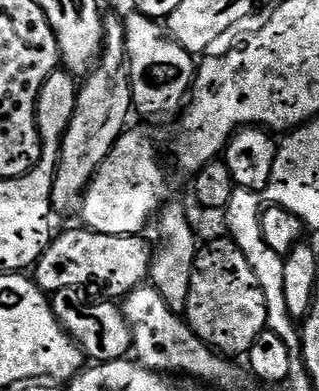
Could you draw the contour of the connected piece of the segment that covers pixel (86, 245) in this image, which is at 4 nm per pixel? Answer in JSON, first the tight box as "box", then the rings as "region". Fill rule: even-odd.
{"box":[35,227,155,295],"region":[[[76,227],[77,229],[69,229],[66,233],[58,232],[56,236],[54,236],[53,241],[47,247],[47,251],[43,251],[41,253],[40,259],[37,261],[35,266],[35,280],[37,286],[46,293],[46,295],[52,295],[58,293],[59,291],[63,291],[64,289],[75,289],[80,290],[82,287],[89,287],[85,285],[105,285],[109,281],[109,285],[113,289],[118,289],[121,295],[129,293],[132,289],[137,288],[139,285],[146,284],[147,278],[151,273],[151,266],[153,263],[153,259],[155,256],[154,250],[151,248],[149,250],[149,245],[144,241],[144,236],[141,235],[123,235],[120,237],[119,235],[103,235],[99,231],[95,231],[94,229],[87,229],[84,227]]]}

